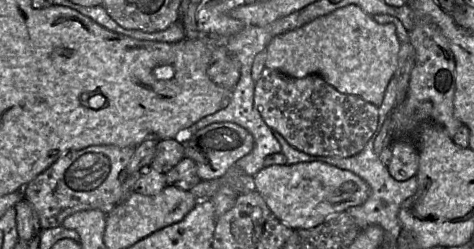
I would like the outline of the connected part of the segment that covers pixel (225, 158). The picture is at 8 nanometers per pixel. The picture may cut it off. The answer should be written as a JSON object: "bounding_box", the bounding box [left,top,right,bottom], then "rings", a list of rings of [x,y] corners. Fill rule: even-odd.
{"bounding_box":[182,122,254,180],"rings":[[[232,122],[212,123],[193,134],[184,135],[182,142],[184,157],[195,162],[201,180],[221,177],[238,159],[248,154],[254,145],[253,136],[245,128]]]}

